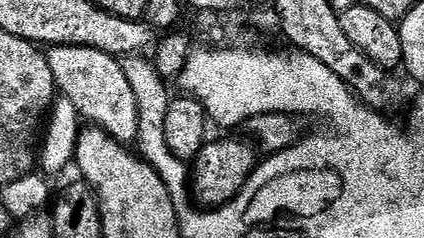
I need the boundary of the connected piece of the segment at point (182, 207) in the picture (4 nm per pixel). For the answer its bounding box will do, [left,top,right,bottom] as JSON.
[121,55,194,212]

